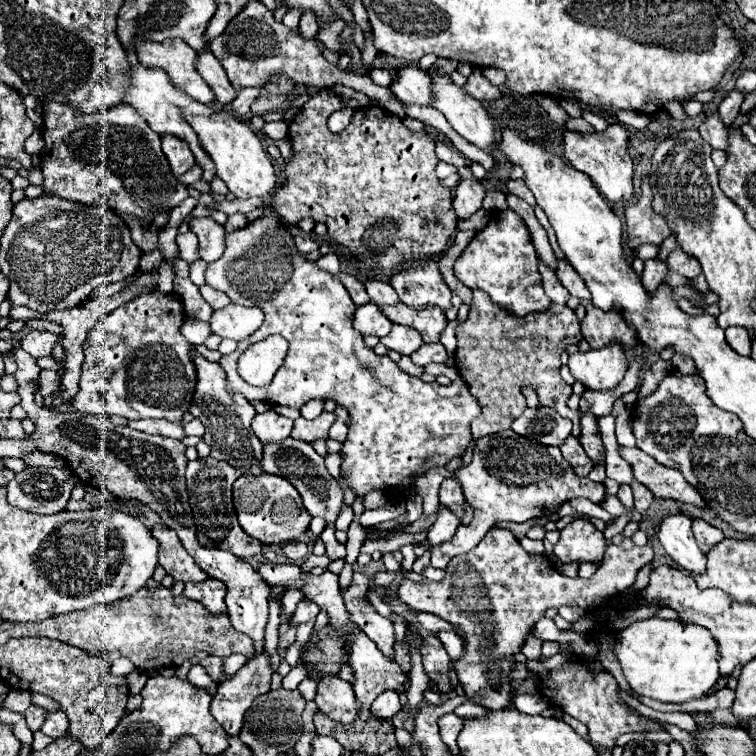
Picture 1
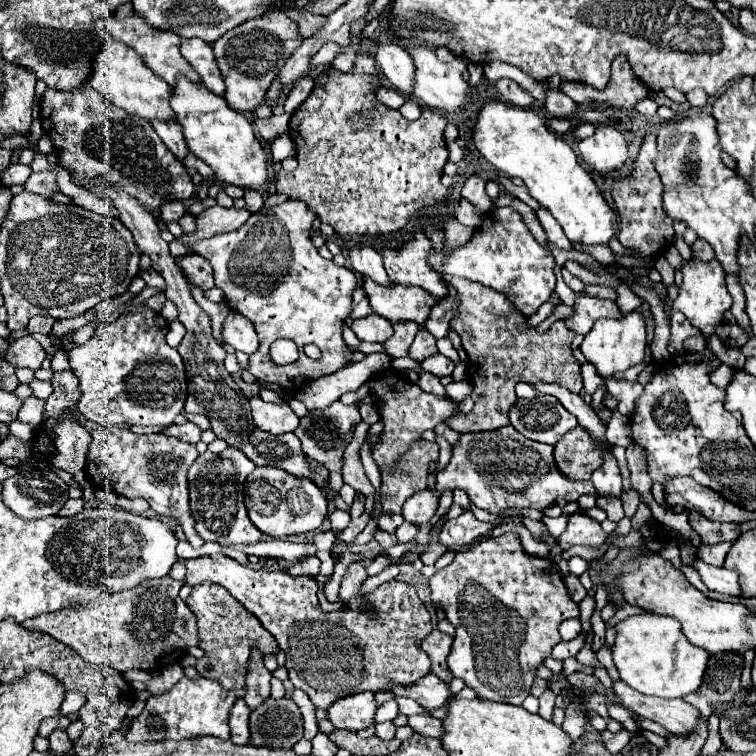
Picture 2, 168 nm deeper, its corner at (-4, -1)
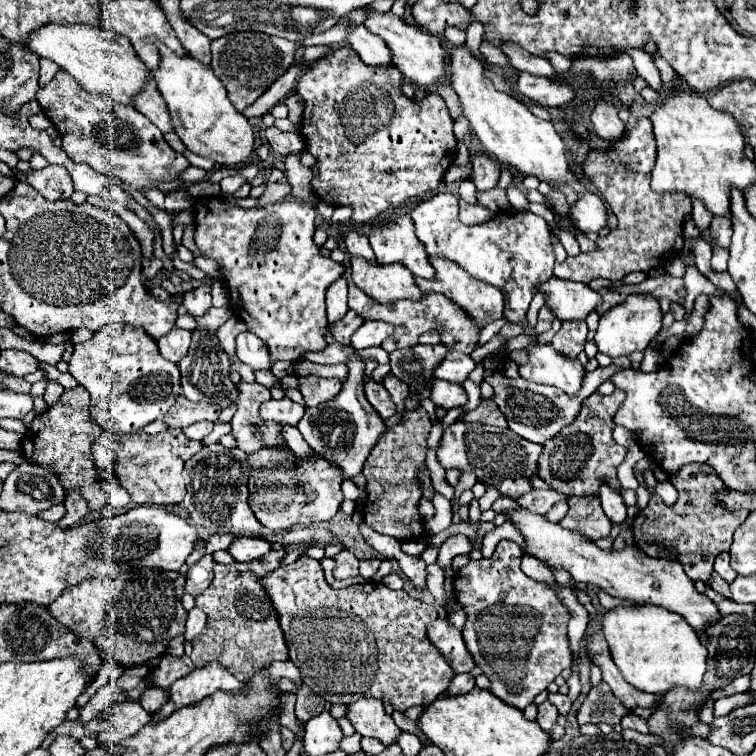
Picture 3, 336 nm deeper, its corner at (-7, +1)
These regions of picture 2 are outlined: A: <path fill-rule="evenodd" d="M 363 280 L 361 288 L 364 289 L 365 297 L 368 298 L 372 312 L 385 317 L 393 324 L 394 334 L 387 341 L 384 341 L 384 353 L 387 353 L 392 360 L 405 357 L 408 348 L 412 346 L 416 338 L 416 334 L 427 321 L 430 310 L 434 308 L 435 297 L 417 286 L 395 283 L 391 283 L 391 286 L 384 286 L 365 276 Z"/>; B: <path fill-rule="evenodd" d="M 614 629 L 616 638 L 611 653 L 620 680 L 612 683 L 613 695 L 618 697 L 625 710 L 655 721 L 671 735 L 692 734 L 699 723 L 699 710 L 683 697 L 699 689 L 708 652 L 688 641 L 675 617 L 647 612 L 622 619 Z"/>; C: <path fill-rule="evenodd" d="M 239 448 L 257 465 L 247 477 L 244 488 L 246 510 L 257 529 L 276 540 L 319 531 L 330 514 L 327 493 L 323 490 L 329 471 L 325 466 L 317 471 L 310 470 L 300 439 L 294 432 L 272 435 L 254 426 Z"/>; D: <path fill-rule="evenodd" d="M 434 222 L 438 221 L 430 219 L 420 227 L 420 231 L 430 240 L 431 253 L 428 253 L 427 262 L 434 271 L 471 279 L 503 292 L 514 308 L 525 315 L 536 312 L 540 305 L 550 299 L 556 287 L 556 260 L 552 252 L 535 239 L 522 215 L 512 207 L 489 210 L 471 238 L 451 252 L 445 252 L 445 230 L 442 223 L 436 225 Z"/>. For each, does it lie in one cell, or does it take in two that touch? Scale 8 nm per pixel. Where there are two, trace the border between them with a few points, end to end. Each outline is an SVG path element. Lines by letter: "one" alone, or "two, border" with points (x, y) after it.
A: two, border (392, 323), (400, 320), (414, 320), (421, 327)
B: two, border (620, 680), (645, 695), (662, 698), (682, 698)
C: two, border (257, 466), (277, 466), (297, 476), (308, 476), (322, 487)
D: one

